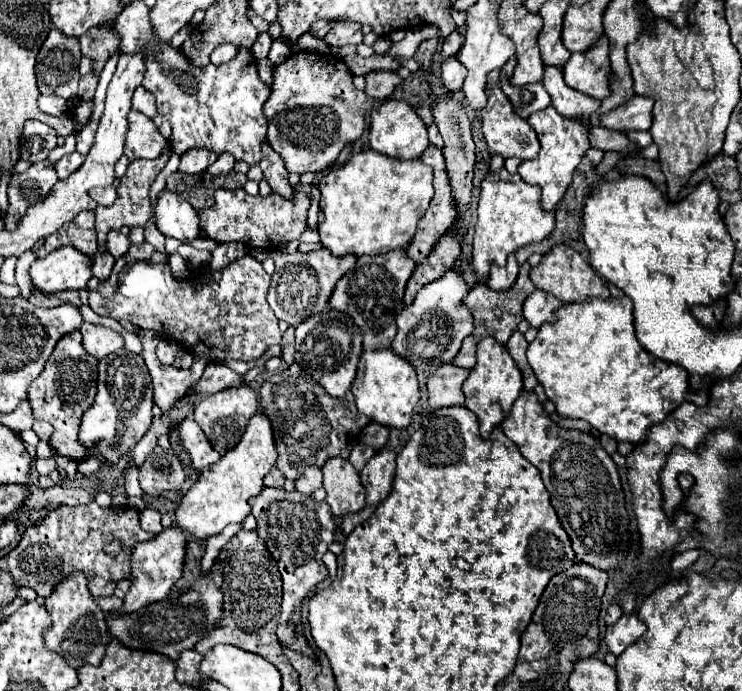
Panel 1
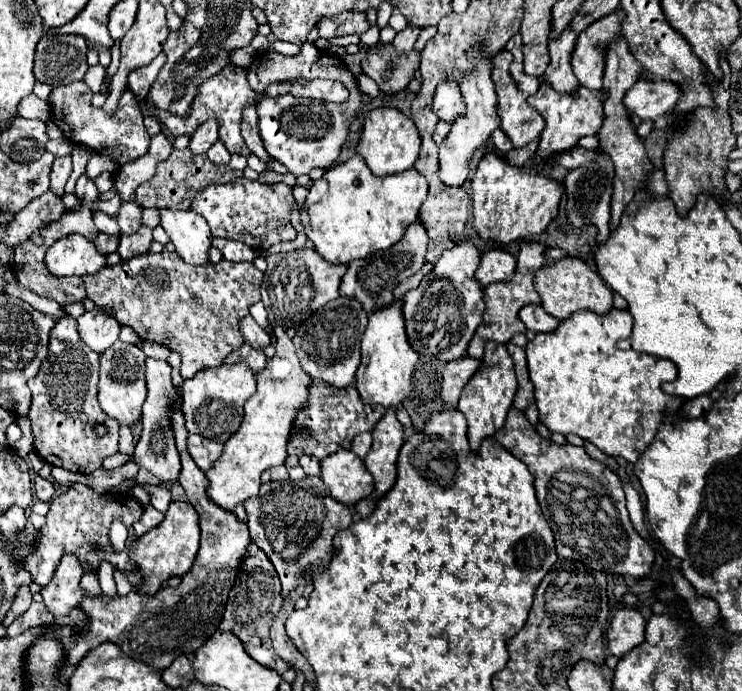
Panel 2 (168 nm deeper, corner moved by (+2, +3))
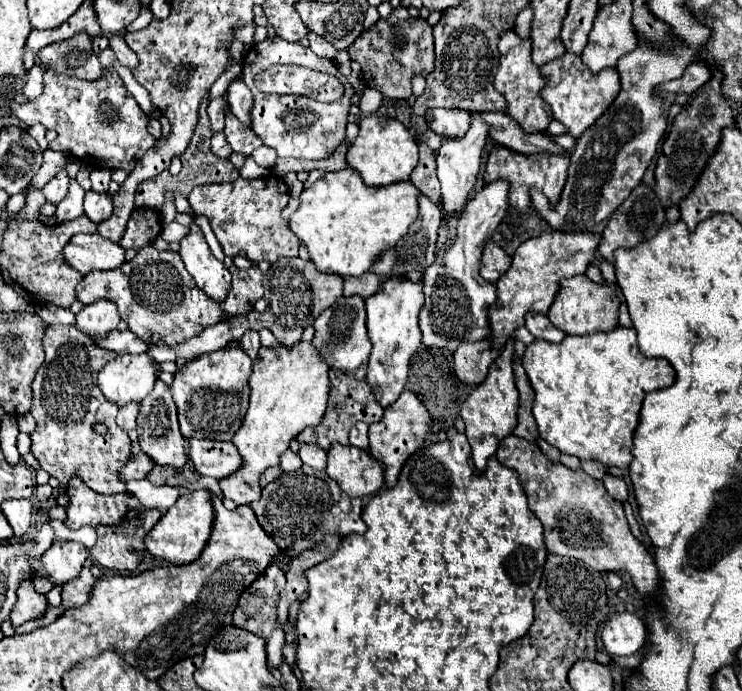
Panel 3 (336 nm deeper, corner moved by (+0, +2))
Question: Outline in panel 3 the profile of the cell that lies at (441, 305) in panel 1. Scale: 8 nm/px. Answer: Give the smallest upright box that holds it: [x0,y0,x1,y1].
[419,180,509,350]

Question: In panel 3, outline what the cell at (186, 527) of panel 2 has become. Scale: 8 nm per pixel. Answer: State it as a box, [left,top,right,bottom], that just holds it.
[145,490,215,564]

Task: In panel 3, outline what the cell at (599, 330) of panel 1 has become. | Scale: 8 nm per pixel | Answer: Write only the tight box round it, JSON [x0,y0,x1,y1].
[523,326,675,468]

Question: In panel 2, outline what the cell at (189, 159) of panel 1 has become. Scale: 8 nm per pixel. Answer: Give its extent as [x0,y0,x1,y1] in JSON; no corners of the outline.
[189,119,219,155]

